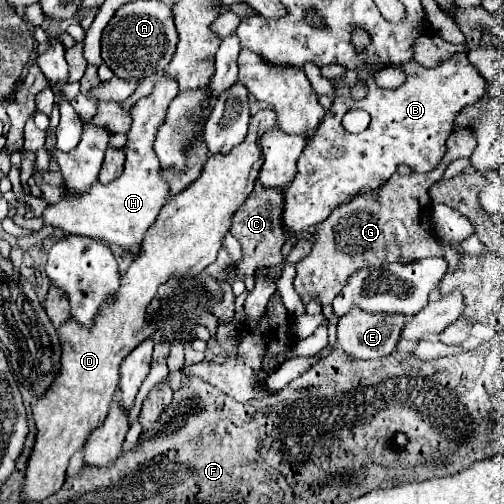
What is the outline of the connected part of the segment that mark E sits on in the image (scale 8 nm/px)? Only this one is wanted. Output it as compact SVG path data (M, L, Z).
M354 308L338 322L338 346L352 358L376 360L392 354L404 316L368 316Z

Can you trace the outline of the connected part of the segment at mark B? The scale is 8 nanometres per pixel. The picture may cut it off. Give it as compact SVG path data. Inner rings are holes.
M464 52L454 54L436 68L424 68L418 62L402 64L402 68L406 82L400 88L378 88L374 76L370 76L366 80L366 98L362 100L350 96L350 86L358 82L357 70L347 70L344 80L334 84L334 104L326 112L320 132L312 136L312 142L308 140L298 160L296 178L284 188L282 226L286 228L288 240L324 222L334 208L348 204L358 194L380 188L402 164L414 172L434 170L446 152L446 138L454 128L456 114L484 94L486 82ZM354 108L366 110L372 118L370 126L360 134L352 134L342 126L344 114Z

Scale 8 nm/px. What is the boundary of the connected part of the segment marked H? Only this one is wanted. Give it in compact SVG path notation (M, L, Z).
M166 72L164 76L158 76L154 90L148 96L140 98L130 108L132 128L124 144L126 164L120 178L116 178L112 184L106 186L96 182L88 192L84 192L84 196L80 196L80 200L72 200L72 204L68 204L68 200L60 200L58 204L48 206L42 214L44 224L62 228L70 234L90 236L106 244L118 244L120 248L136 256L140 252L144 234L148 232L150 226L154 226L160 210L166 206L170 198L170 186L160 176L160 164L156 160L156 154L152 152L152 140L158 124L164 120L166 106L170 104L172 96L176 96L176 92L178 92L176 78L168 76Z

